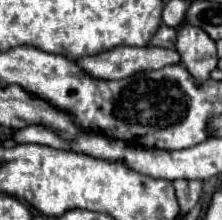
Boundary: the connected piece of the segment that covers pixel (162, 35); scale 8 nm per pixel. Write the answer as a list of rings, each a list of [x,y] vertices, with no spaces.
[[[160,26],[156,30],[156,34],[152,36],[152,40],[148,42],[148,46],[158,46],[158,48],[168,48],[172,50],[176,44],[176,30],[174,28],[168,28],[168,26]]]

